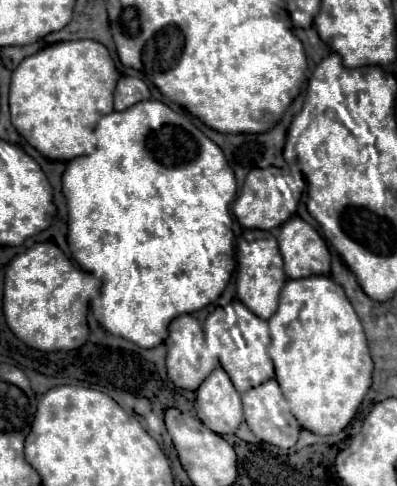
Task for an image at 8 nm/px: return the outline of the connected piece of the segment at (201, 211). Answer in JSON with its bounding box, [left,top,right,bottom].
[62,99,236,349]

